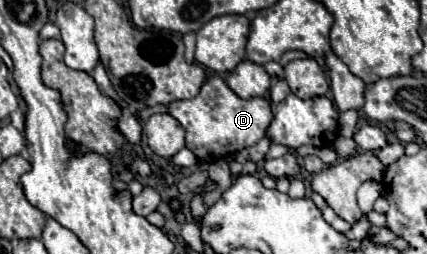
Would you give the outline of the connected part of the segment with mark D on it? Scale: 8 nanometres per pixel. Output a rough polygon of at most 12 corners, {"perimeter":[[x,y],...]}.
{"perimeter":[[212,76],[170,114],[208,162],[266,136],[270,102]]}

